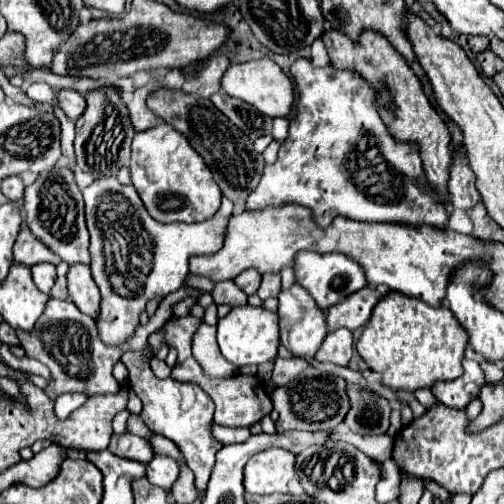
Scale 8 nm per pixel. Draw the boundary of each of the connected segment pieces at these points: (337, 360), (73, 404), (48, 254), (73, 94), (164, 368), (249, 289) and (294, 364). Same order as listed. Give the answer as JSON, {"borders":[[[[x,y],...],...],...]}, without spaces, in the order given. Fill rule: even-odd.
{"borders":[[[[346,328],[330,332],[322,346],[318,348],[318,354],[314,356],[318,362],[332,362],[338,366],[348,366],[352,358],[352,332]]],[[[60,394],[56,398],[56,416],[58,418],[68,418],[68,414],[74,410],[74,408],[80,408],[84,402],[88,400],[86,394]]],[[[24,228],[20,230],[16,244],[14,244],[14,260],[22,262],[22,260],[34,260],[34,262],[22,262],[26,266],[34,266],[40,262],[50,262],[50,264],[60,264],[58,254],[54,254],[48,246],[44,246],[42,242],[38,242],[38,238],[34,238],[34,234]]],[[[60,90],[60,92],[56,92],[56,100],[58,100],[60,108],[62,108],[62,110],[68,114],[68,118],[72,118],[72,120],[80,118],[80,116],[84,114],[84,110],[86,110],[86,100],[84,100],[84,96],[82,96],[80,92],[76,92],[76,90]]],[[[152,358],[150,361],[151,369],[157,378],[164,379],[171,375],[171,368],[165,363],[165,361]]],[[[244,270],[242,274],[238,274],[238,278],[234,278],[234,284],[244,292],[244,294],[254,294],[256,290],[258,290],[258,286],[260,286],[260,280],[262,280],[262,276],[260,276],[260,272],[258,270]]],[[[278,358],[274,362],[274,372],[272,372],[272,382],[276,386],[284,386],[288,384],[290,380],[296,378],[298,372],[302,372],[304,368],[308,368],[310,364],[302,358],[292,358],[292,360],[284,360],[284,358]]]]}

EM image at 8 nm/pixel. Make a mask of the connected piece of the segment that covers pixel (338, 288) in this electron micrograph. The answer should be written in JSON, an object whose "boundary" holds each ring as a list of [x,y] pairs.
{"boundary":[[[298,252],[294,258],[294,274],[296,274],[296,282],[302,288],[306,288],[310,292],[310,296],[316,300],[316,304],[324,310],[342,302],[346,296],[358,292],[360,288],[364,288],[368,284],[362,266],[344,254]]]}

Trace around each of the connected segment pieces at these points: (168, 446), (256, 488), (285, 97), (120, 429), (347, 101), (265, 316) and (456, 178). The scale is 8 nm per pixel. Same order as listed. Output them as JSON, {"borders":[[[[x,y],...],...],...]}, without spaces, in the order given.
{"borders":[[[[152,434],[150,436],[150,446],[154,452],[158,454],[166,454],[166,456],[172,456],[172,458],[180,458],[180,450],[174,446],[174,442],[170,442],[168,438],[164,436],[158,436],[158,434]]],[[[266,448],[254,458],[248,460],[244,468],[244,486],[250,494],[274,494],[274,492],[288,492],[288,484],[294,478],[294,462],[296,456],[282,448]]],[[[254,60],[230,66],[222,78],[222,90],[234,98],[254,104],[260,112],[268,114],[270,118],[286,118],[294,104],[292,80],[282,72],[282,68],[274,60]]],[[[122,410],[122,412],[114,417],[112,422],[114,434],[122,434],[126,432],[128,416],[130,416],[130,412],[128,412],[128,410]]],[[[298,58],[292,64],[292,76],[296,80],[300,100],[298,116],[290,122],[290,136],[280,146],[278,160],[264,168],[258,188],[248,196],[246,210],[264,210],[266,206],[300,204],[312,210],[314,220],[320,226],[328,226],[336,216],[354,218],[360,222],[400,222],[410,226],[448,226],[448,210],[436,202],[436,192],[426,186],[422,178],[422,162],[418,148],[412,144],[398,144],[386,130],[378,110],[374,108],[374,90],[366,86],[358,74],[348,70],[336,70],[332,66],[316,68],[310,60]]],[[[252,306],[232,308],[230,314],[218,322],[218,346],[220,346],[222,356],[234,366],[246,366],[246,364],[258,366],[258,364],[276,360],[278,346],[280,346],[278,314],[262,306],[260,308],[252,308]]],[[[460,148],[460,154],[456,154],[452,160],[454,162],[450,168],[450,184],[448,184],[450,200],[454,208],[470,210],[480,202],[480,194],[474,188],[474,172],[470,170],[462,148]]]]}

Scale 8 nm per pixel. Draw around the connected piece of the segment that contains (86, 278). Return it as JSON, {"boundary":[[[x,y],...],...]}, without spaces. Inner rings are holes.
{"boundary":[[[84,264],[70,266],[68,272],[68,294],[72,302],[78,306],[80,312],[88,314],[90,318],[98,320],[98,306],[100,306],[100,292],[90,276],[90,268]]]}

